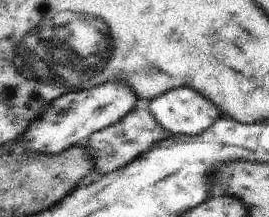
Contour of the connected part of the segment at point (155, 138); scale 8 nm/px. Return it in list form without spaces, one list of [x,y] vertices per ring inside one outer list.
[[[135,107],[113,125],[92,133],[81,145],[86,148],[86,151],[94,161],[94,168],[92,170],[97,175],[105,175],[105,173],[111,173],[111,171],[115,171],[119,167],[129,165],[135,157],[147,153],[155,143],[165,141],[169,137],[171,137],[171,133],[165,131],[157,123],[157,120],[153,119],[153,114],[149,111],[149,108],[137,109]]]

